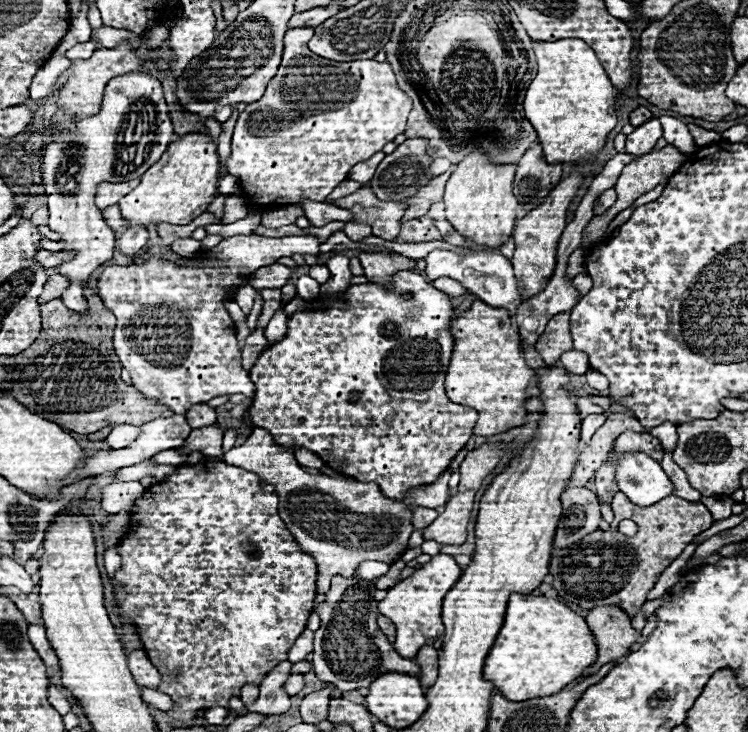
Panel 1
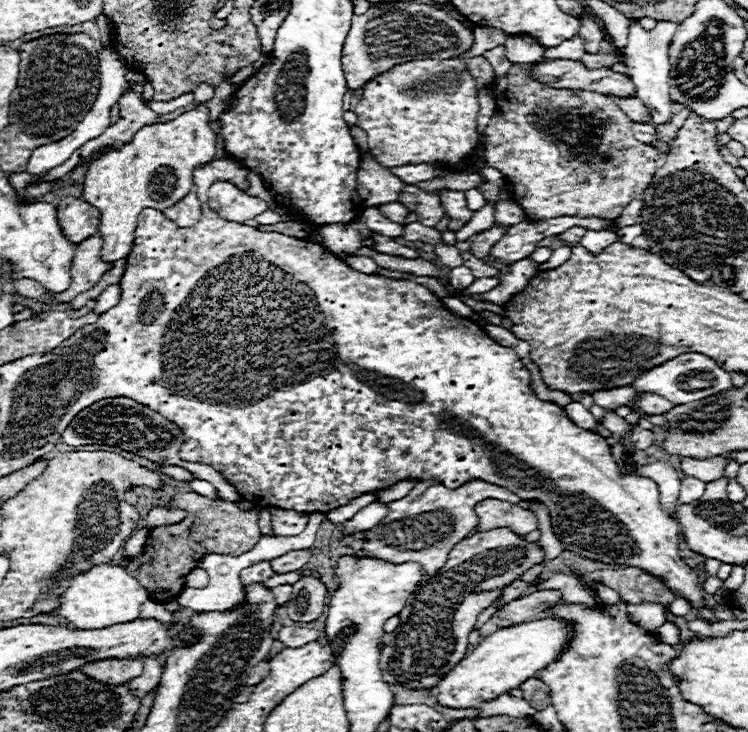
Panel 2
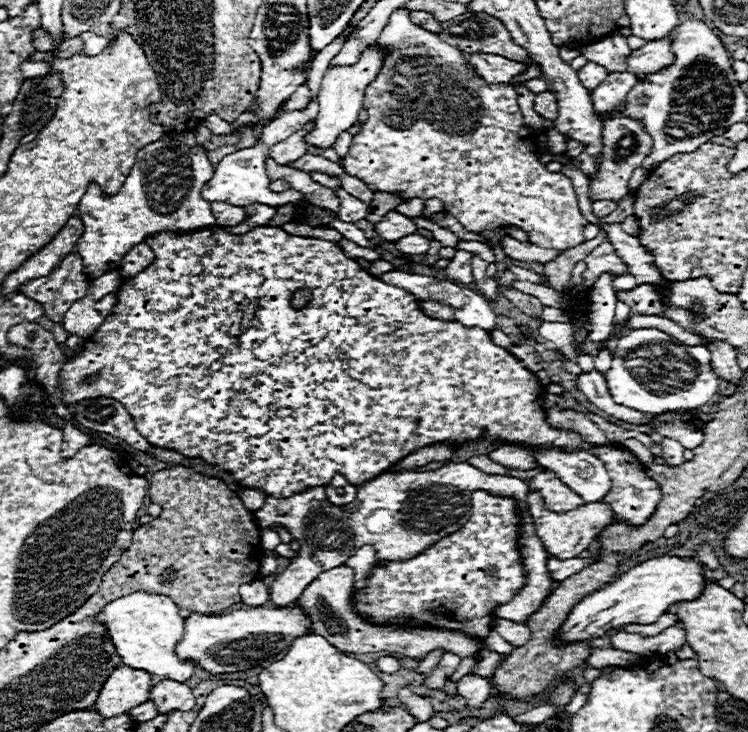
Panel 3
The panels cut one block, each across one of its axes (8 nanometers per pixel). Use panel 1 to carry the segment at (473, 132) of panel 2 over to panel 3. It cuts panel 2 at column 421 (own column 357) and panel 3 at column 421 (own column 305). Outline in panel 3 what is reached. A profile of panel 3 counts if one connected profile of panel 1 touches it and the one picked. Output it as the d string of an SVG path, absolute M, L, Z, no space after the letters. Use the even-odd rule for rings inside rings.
M406 8L392 14L388 26L384 26L384 32L380 34L378 46L384 48L388 54L384 58L384 64L382 64L376 80L372 80L372 84L368 84L368 88L366 88L364 108L386 108L386 110L366 110L368 120L362 124L362 130L354 136L348 154L342 158L346 174L350 174L354 178L360 178L372 190L392 192L392 194L398 194L404 200L410 200L410 198L422 198L422 200L438 198L444 204L444 212L454 216L468 232L474 232L474 234L482 234L484 230L494 230L494 228L500 228L500 226L520 226L530 236L530 242L536 244L536 246L542 246L542 248L566 250L566 248L574 248L574 246L584 242L582 230L584 230L584 224L588 224L588 220L580 212L578 196L574 192L572 180L568 176L560 174L560 172L548 172L546 166L538 160L540 152L538 152L538 146L536 146L536 136L522 122L522 112L520 112L520 106L518 106L518 100L516 100L518 94L516 94L516 88L512 84L486 84L484 80L480 80L480 76L476 76L468 68L464 52L460 52L460 50L452 48L450 44L442 42L436 34L412 24Z

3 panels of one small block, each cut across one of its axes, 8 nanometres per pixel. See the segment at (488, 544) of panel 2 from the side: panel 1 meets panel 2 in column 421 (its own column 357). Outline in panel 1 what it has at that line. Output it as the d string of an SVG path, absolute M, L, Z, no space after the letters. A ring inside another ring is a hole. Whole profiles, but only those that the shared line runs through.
M334 576L332 588L326 592L326 602L316 608L318 616L322 618L322 626L316 630L314 638L314 672L320 680L332 682L344 692L368 688L370 682L374 682L374 678L382 676L384 672L404 672L414 676L420 672L420 666L414 660L402 658L380 632L376 624L378 602L372 598L374 592L374 584Z

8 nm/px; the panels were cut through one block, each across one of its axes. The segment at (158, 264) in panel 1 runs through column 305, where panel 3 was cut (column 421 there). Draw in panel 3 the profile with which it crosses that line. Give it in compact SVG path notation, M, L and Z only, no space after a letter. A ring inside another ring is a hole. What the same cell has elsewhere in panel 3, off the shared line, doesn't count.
M412 234L412 236L404 236L404 240L398 240L396 242L396 248L402 252L402 254L426 254L428 250L428 238L420 236L420 234Z

